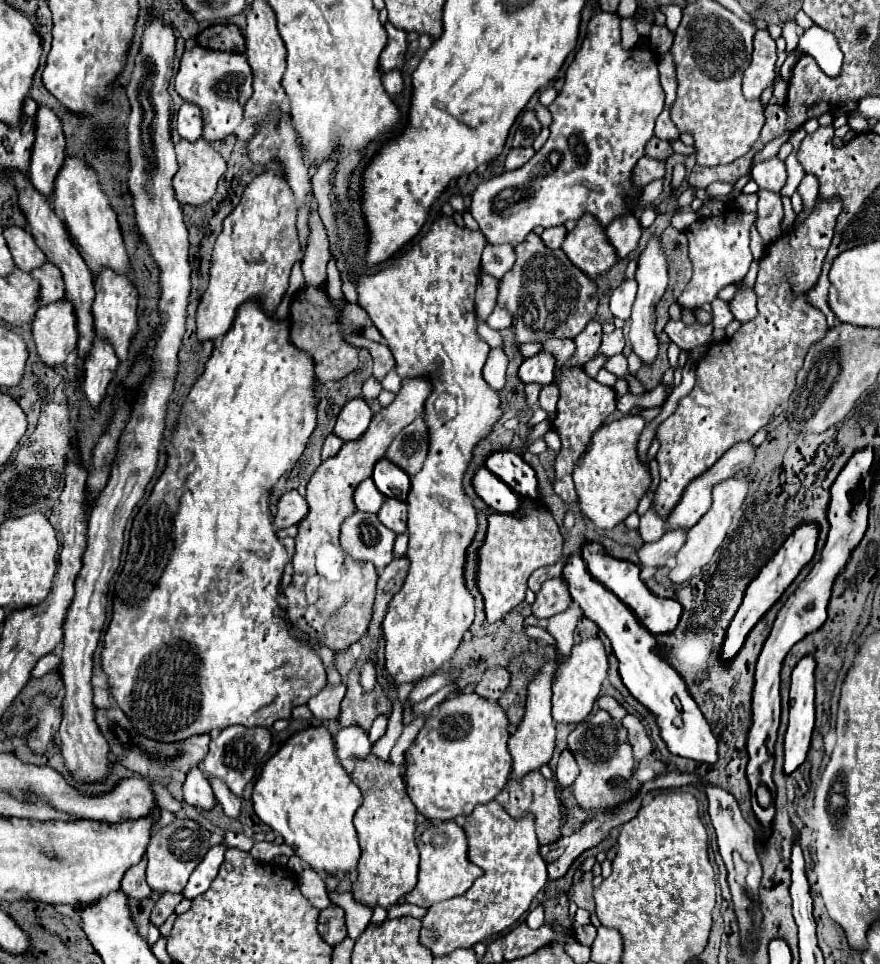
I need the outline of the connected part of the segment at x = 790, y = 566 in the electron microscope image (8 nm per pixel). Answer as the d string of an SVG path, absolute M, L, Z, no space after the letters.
M802 522L796 532L792 532L784 544L776 550L776 554L766 562L766 566L758 572L758 576L748 584L746 588L746 594L744 594L744 600L734 616L734 620L730 622L730 628L726 632L726 638L724 638L724 644L720 648L720 662L722 664L728 664L736 654L738 650L742 648L746 636L750 634L750 630L754 628L754 624L770 610L770 606L782 596L782 592L790 586L790 582L798 576L798 572L802 570L804 564L810 562L810 558L814 556L814 550L816 550L816 540L818 540L818 526L814 522Z

